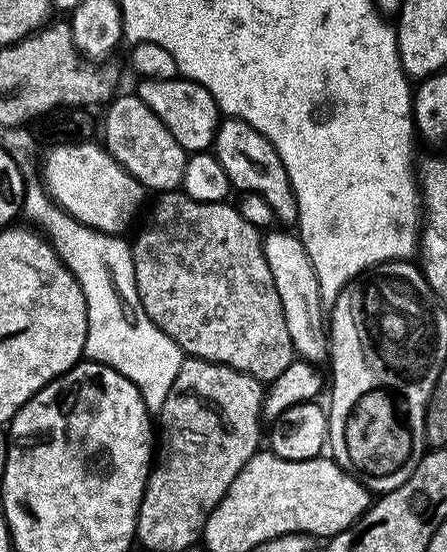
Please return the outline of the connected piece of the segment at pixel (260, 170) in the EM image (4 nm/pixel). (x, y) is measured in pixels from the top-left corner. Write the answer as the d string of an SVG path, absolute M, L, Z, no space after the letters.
M223 120L218 126L218 134L214 140L212 152L224 167L224 171L228 171L231 186L239 194L259 193L264 199L268 199L275 218L281 224L282 221L286 224L283 226L297 226L298 204L296 195L292 191L292 179L288 179L288 171L284 167L276 147L272 147L272 143L268 143L268 139L264 139L264 135L260 135L260 131L248 127L248 123L243 121Z

